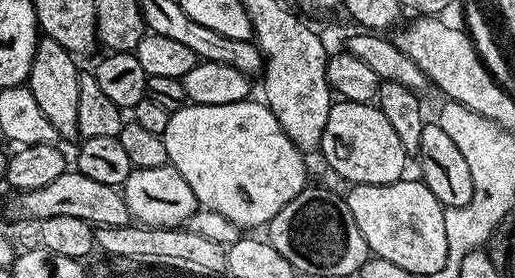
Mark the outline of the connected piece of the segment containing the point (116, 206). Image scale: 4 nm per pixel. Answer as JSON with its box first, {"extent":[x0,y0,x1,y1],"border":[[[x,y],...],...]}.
{"extent":[20,170,131,228],"border":[[[66,170],[55,178],[55,182],[43,186],[39,190],[20,193],[21,212],[29,220],[40,222],[52,216],[67,218],[83,218],[89,225],[97,228],[114,228],[115,226],[130,227],[131,217],[127,210],[124,195],[111,186],[103,186],[103,182],[94,182],[87,174],[76,170]]]}

